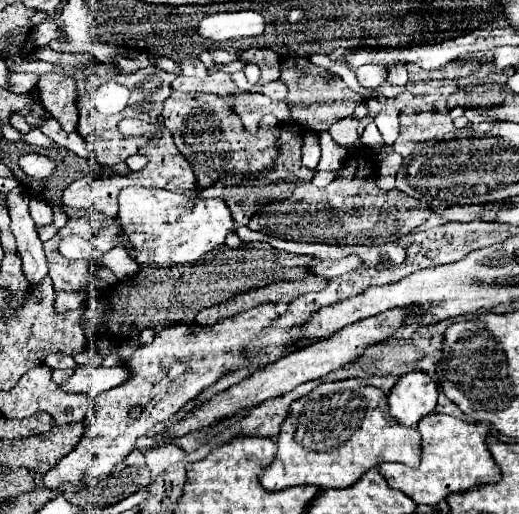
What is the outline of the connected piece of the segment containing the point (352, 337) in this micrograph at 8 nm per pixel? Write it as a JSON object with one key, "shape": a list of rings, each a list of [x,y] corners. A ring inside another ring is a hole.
{"shape":[[[408,307],[402,309],[392,309],[392,311],[384,311],[372,319],[362,319],[360,323],[348,325],[342,331],[336,331],[336,335],[330,335],[328,339],[322,339],[320,343],[310,343],[308,347],[300,347],[296,351],[290,351],[286,357],[278,359],[276,363],[268,365],[266,369],[258,369],[254,371],[248,379],[240,381],[238,385],[232,385],[230,389],[214,395],[214,399],[210,399],[208,403],[204,403],[200,409],[194,409],[184,421],[176,423],[172,429],[168,429],[166,437],[180,437],[186,435],[190,431],[202,429],[206,425],[212,425],[224,417],[232,417],[236,415],[240,409],[248,409],[254,407],[258,403],[264,403],[268,399],[274,399],[278,395],[284,395],[288,391],[292,391],[294,387],[312,381],[312,379],[320,379],[336,369],[342,369],[344,365],[356,361],[360,355],[364,355],[364,351],[370,345],[376,343],[384,343],[388,339],[392,339],[392,335],[404,327],[404,319],[408,317]]]}

